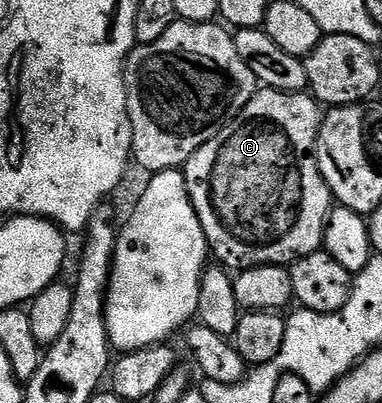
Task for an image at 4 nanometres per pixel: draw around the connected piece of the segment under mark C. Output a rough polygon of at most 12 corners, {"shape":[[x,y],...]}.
{"shape":[[260,87],[182,168],[228,269],[323,248],[325,112]]}

